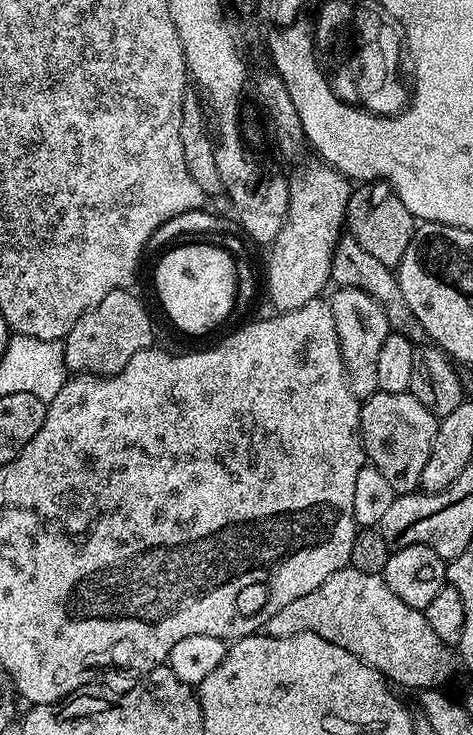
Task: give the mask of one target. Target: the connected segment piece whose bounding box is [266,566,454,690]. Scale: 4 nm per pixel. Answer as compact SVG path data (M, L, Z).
M351 566L330 574L330 578L326 578L318 590L302 594L302 598L294 598L290 606L282 606L282 610L270 618L266 632L270 636L293 636L299 632L318 634L318 638L326 638L326 642L334 642L334 646L350 650L350 654L382 673L385 680L393 685L401 684L404 688L440 688L452 676L453 649L444 644L434 630L430 630L430 622L426 622L423 611L406 606L406 602L402 602L402 598L398 598L394 590L386 586L383 575L366 574Z

